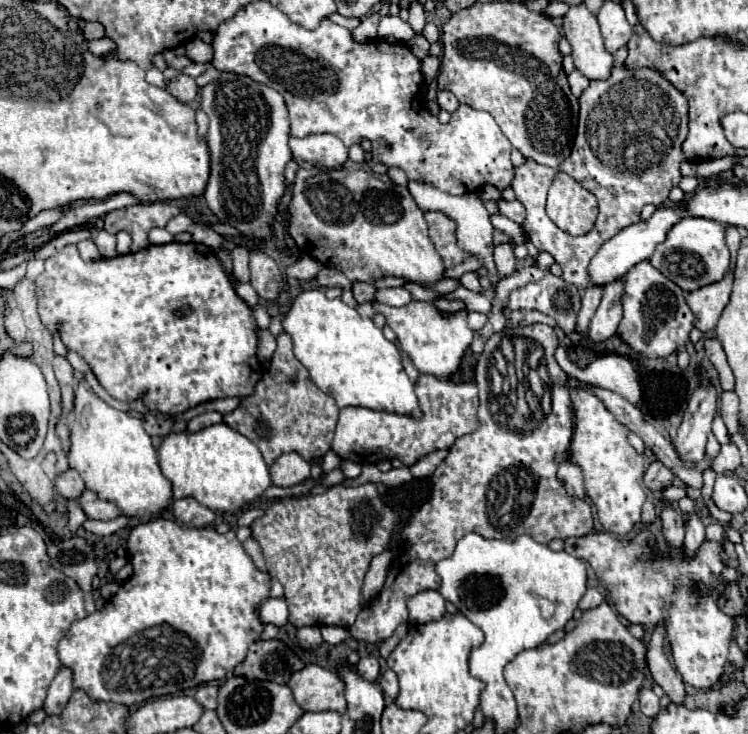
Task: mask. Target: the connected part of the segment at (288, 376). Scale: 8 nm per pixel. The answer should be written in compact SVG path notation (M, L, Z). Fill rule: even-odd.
M288 333L278 335L270 369L260 377L256 387L262 387L264 395L256 389L252 395L244 397L238 409L224 415L224 423L246 435L262 451L268 465L284 453L298 453L306 461L318 461L330 451L338 407L330 395L322 393L312 383L308 369L294 357L292 337Z

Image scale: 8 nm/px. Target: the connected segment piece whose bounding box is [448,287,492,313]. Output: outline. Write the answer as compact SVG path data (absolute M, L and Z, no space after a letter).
M458 287L454 293L448 295L448 299L466 301L468 311L478 311L478 313L490 313L492 311L492 301L484 293L472 293L466 287Z

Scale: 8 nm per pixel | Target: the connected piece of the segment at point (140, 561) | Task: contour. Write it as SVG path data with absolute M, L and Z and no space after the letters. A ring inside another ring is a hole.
M160 517L160 519L152 519L148 523L142 523L130 531L126 553L134 567L132 575L120 583L120 589L106 601L102 611L96 611L96 613L84 617L82 621L74 621L74 625L70 627L70 631L58 645L58 657L60 657L62 667L70 667L74 671L74 687L86 691L90 697L94 697L94 701L114 701L114 703L124 703L124 705L136 705L136 703L144 703L154 697L176 695L186 689L194 689L200 683L220 681L226 677L226 673L234 671L234 667L244 659L250 643L254 643L266 627L260 621L258 607L270 597L270 581L272 581L272 575L268 571L260 571L254 565L254 561L250 559L250 555L244 551L242 543L238 541L236 533L228 531L222 535L214 527L200 527L200 529L182 527L170 519Z

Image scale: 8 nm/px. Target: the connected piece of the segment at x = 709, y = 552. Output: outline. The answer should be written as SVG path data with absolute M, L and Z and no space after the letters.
M642 531L630 545L624 545L610 533L590 533L584 537L568 537L564 541L564 551L590 563L612 595L614 607L628 623L638 623L648 629L664 623L676 671L682 675L684 683L696 689L710 689L722 677L732 637L732 617L718 609L718 595L724 589L720 577L724 569L720 557L722 545L706 541L696 557L670 559L652 551L648 545L650 539L652 533Z

